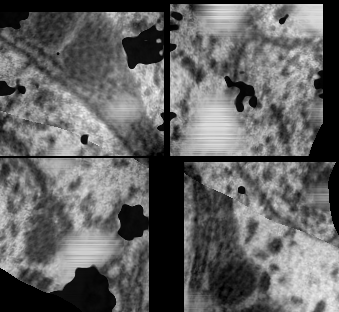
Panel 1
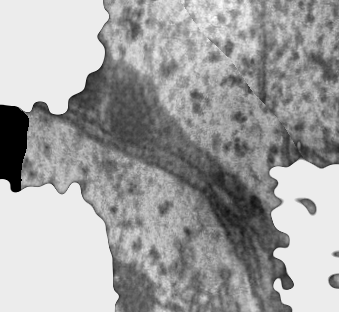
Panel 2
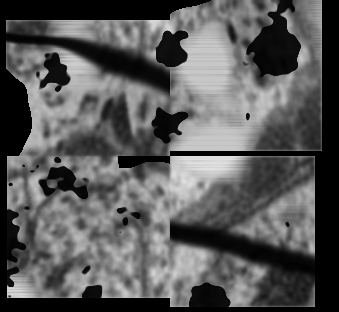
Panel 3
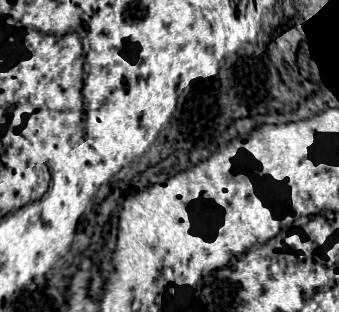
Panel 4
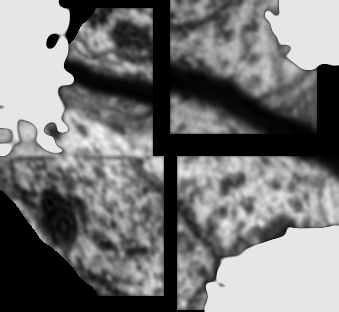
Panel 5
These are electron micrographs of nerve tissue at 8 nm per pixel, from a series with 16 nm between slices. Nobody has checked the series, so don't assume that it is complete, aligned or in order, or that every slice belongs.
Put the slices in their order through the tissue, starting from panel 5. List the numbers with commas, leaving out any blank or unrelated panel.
5, 1, 2, 3, 4

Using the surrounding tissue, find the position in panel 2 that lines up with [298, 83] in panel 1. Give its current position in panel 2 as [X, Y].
[327, 24]

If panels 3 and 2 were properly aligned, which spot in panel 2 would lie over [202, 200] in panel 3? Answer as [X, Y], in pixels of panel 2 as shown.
[186, 139]

